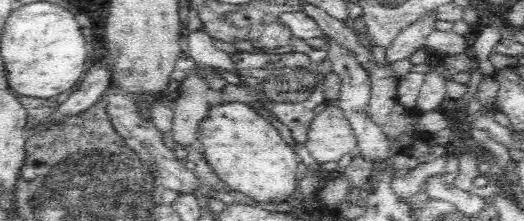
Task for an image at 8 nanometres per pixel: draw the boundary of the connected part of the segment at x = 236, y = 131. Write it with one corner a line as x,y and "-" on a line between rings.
225,102
217,104
213,110
209,110
207,120
201,122
198,135
199,148
206,160
210,162
213,172
238,195
241,200
252,204
277,204
289,201
293,192
298,188
297,166
301,158
281,139
279,132
271,126
270,122
261,116
250,105
240,102

